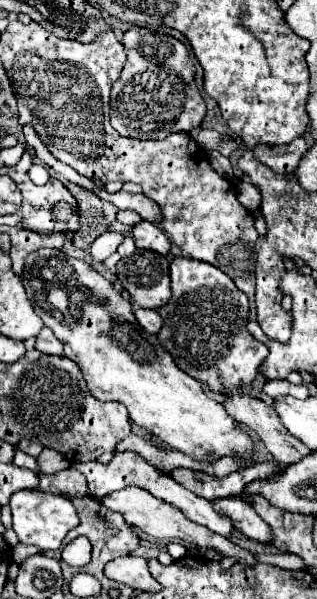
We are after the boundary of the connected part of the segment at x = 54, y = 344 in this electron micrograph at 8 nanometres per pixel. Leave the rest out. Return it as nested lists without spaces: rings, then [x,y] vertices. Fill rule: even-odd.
[[[44,327],[36,337],[36,349],[48,355],[62,355],[62,343],[52,335],[48,327]]]

